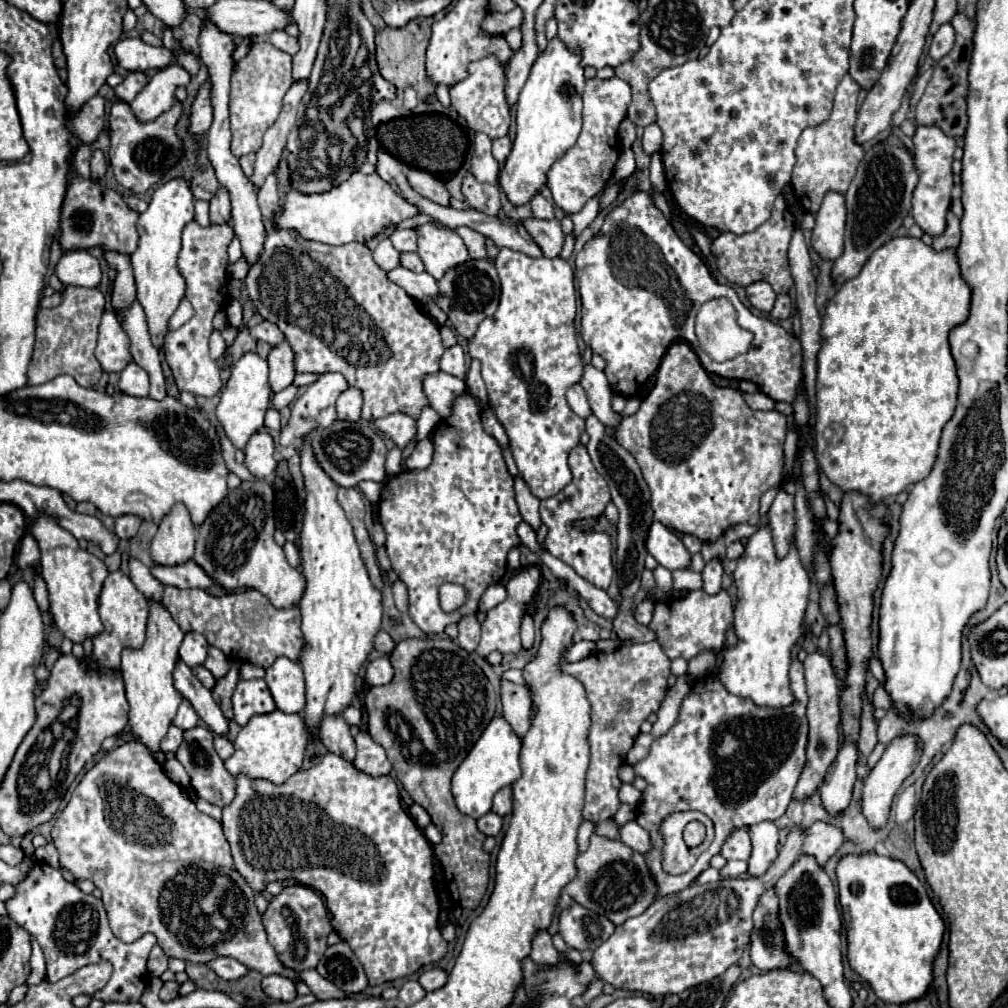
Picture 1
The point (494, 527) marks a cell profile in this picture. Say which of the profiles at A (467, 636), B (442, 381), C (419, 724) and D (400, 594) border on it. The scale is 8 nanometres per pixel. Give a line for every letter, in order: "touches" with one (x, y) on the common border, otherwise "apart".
A: touches (465, 615)
B: touches (451, 403)
C: touches (435, 635)
D: touches (407, 593)

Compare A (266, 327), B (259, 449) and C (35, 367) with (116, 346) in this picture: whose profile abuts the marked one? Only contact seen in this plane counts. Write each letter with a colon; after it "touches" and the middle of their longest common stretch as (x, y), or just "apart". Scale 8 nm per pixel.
A: apart
B: apart
C: touches (97, 344)

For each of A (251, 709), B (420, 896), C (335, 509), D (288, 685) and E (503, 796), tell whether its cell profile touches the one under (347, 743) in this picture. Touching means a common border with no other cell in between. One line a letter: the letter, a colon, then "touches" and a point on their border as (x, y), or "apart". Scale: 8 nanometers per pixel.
A: apart
B: touches (339, 755)
C: touches (322, 718)
D: apart
E: apart

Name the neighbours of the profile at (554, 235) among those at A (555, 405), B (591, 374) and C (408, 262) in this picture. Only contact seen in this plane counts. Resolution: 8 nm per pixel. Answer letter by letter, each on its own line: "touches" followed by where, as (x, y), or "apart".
A: touches (550, 257)
B: apart
C: apart

